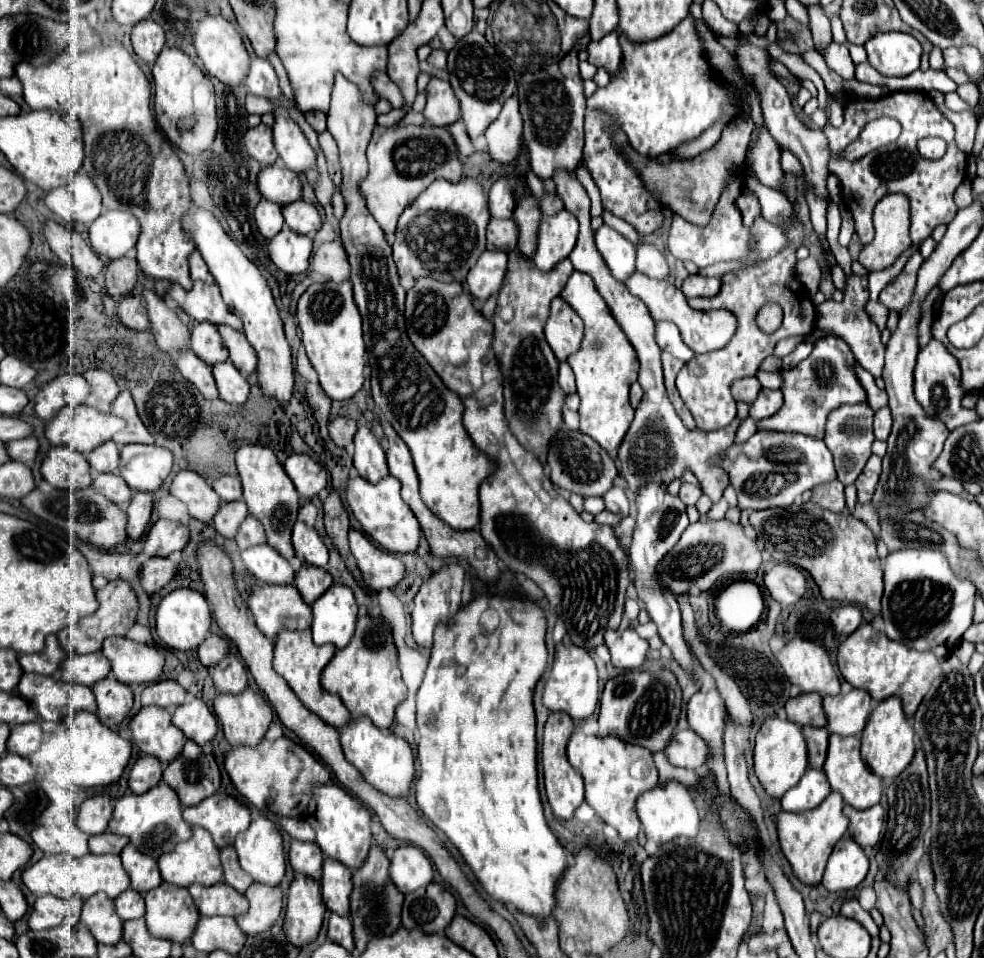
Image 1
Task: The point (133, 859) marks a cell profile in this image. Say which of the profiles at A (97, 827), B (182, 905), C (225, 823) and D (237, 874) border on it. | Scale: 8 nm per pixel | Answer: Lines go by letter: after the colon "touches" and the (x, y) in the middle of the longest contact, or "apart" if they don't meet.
A: apart
B: touches (153, 888)
C: apart
D: apart

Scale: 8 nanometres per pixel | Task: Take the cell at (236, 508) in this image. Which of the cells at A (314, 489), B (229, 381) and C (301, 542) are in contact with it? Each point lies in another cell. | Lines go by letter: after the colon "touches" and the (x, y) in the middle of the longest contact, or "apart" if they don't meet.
A: apart
B: apart
C: apart

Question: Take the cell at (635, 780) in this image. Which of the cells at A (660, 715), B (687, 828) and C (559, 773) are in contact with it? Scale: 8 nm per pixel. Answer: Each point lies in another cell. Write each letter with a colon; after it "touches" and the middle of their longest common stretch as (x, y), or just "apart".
A: touches (627, 743)
B: touches (635, 806)
C: touches (568, 759)

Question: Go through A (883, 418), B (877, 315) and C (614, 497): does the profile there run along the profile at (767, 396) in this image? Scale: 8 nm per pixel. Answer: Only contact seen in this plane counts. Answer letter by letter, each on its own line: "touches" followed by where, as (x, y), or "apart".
A: apart
B: apart
C: apart

